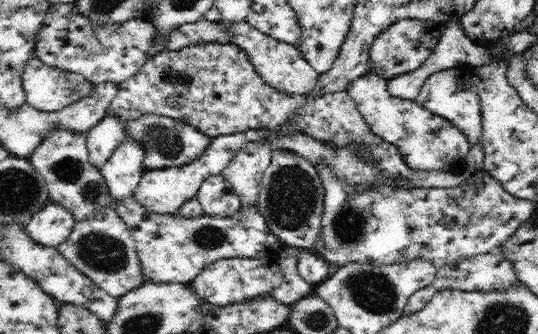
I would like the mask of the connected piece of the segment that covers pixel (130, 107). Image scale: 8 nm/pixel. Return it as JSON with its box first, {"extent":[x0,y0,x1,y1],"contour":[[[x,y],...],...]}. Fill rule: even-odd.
{"extent":[110,42,473,189],"contour":[[[201,42],[183,46],[181,50],[163,51],[157,53],[145,63],[143,70],[135,76],[118,84],[119,92],[113,99],[110,111],[118,114],[127,123],[135,122],[138,118],[155,115],[174,118],[183,121],[203,131],[211,137],[237,132],[241,134],[247,129],[263,129],[271,132],[287,129],[287,132],[303,133],[315,138],[325,146],[334,150],[350,150],[360,162],[365,162],[386,183],[401,189],[413,188],[443,188],[451,189],[461,186],[473,174],[469,170],[445,171],[413,169],[405,163],[397,145],[383,140],[372,131],[370,124],[364,119],[353,99],[345,91],[321,92],[287,92],[271,86],[247,59],[247,55],[231,42]]]}

